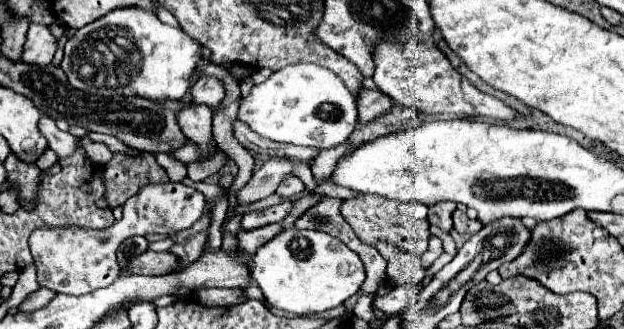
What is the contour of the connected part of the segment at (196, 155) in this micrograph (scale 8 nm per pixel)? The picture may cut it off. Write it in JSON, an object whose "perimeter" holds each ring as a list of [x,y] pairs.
{"perimeter":[[[186,139],[186,143],[184,143],[182,147],[178,147],[174,153],[168,153],[168,155],[170,155],[170,157],[174,157],[176,161],[184,163],[184,165],[190,165],[190,163],[204,163],[204,161],[208,161],[208,159],[216,157],[216,153],[220,153],[220,151],[222,151],[214,139],[210,141],[208,149],[210,149],[210,151],[206,151],[206,153],[204,153],[204,151],[200,149],[200,145],[198,145],[198,143],[194,143],[192,139]]]}

